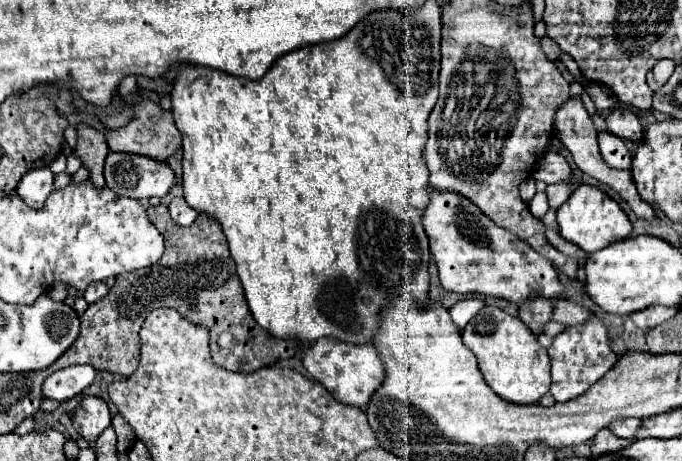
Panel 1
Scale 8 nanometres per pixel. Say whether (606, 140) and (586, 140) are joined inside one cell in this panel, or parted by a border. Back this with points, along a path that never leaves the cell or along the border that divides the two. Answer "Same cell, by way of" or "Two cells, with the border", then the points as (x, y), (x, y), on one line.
Two cells, with the border (597, 134), (597, 141), (599, 144), (600, 154), (602, 155), (602, 160), (604, 160), (606, 166), (609, 166), (610, 168), (616, 170), (630, 169)

